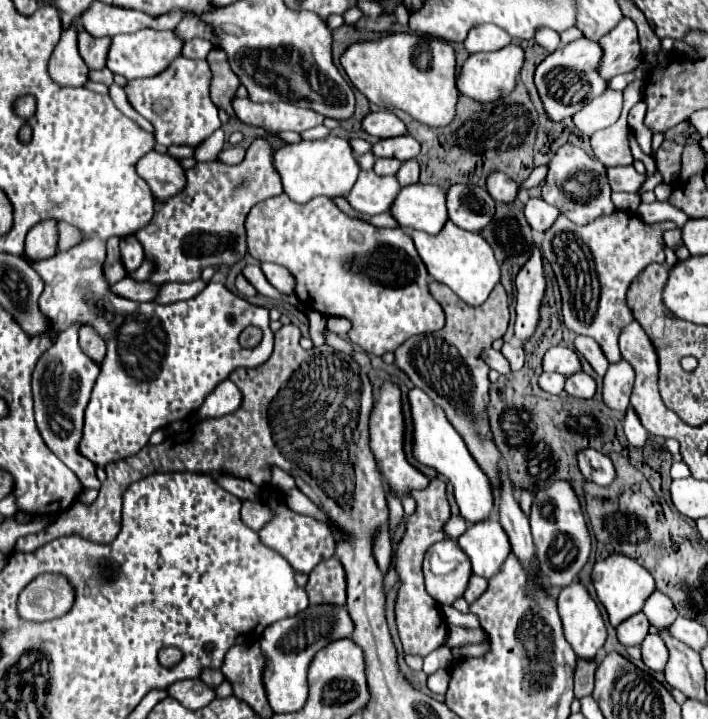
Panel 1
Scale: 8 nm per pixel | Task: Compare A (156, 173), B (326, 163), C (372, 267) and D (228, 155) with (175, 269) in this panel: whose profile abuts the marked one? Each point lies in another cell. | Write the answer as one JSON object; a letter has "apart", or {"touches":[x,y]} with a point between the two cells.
{"A":{"touches":[175,194]},"B":{"touches":[276,171]},"C":{"touches":[249,212]},"D":{"touches":[232,165]}}

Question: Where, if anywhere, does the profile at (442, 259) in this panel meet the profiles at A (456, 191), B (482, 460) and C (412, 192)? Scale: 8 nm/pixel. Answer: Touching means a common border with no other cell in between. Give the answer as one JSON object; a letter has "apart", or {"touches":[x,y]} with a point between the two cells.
{"A":{"touches":[462,227]},"B":{"touches":[459,296]},"C":{"touches":[430,233]}}

